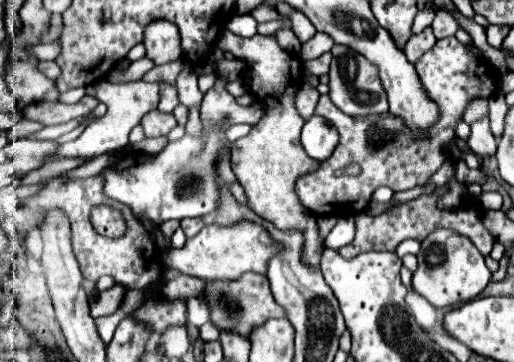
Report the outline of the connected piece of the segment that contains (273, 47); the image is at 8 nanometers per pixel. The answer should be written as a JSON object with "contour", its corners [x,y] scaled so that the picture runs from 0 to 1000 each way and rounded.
{"contour":[[[432,94],[424,105],[424,122],[451,144],[455,160],[482,160],[482,249],[521,298],[518,320],[498,348],[490,348],[490,365],[451,398],[451,470],[482,541],[482,569],[502,597],[529,613],[541,635],[584,635],[591,652],[588,724],[595,724],[595,735],[603,740],[623,740],[630,669],[619,652],[615,597],[595,580],[572,536],[572,503],[588,481],[619,464],[619,448],[595,431],[595,420],[588,414],[584,359],[591,348],[591,331],[572,298],[572,260],[588,232],[588,171],[549,138],[533,99],[498,94],[490,105],[471,105],[455,94]]]}

